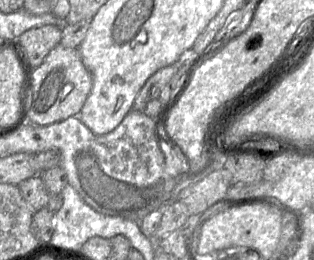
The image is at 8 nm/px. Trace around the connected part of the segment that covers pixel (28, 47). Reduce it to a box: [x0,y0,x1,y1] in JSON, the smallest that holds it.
[17,24,62,67]

